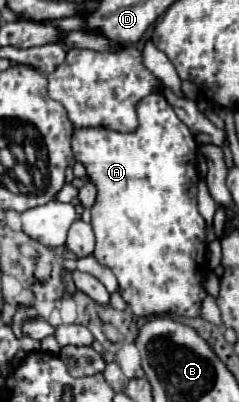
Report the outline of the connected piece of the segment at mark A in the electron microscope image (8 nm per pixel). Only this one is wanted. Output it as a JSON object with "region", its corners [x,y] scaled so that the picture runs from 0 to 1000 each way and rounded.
{"region":[[[636,231],[569,256],[569,281],[577,281],[577,321],[552,331],[494,331],[444,316],[326,316],[310,321],[301,336],[301,376],[310,396],[360,415],[368,445],[402,460],[410,490],[385,515],[385,570],[402,585],[402,624],[393,639],[410,644],[418,659],[469,669],[502,704],[502,734],[519,749],[544,759],[544,774],[561,784],[644,784],[644,779],[695,779],[695,784],[762,784],[762,789],[828,789],[837,784],[837,719],[854,699],[854,664],[862,664],[862,560],[854,545],[837,540],[820,520],[820,460],[837,450],[837,438],[820,418],[820,376],[828,356],[812,351],[795,321],[745,296],[711,256],[695,256],[695,241]]]}

